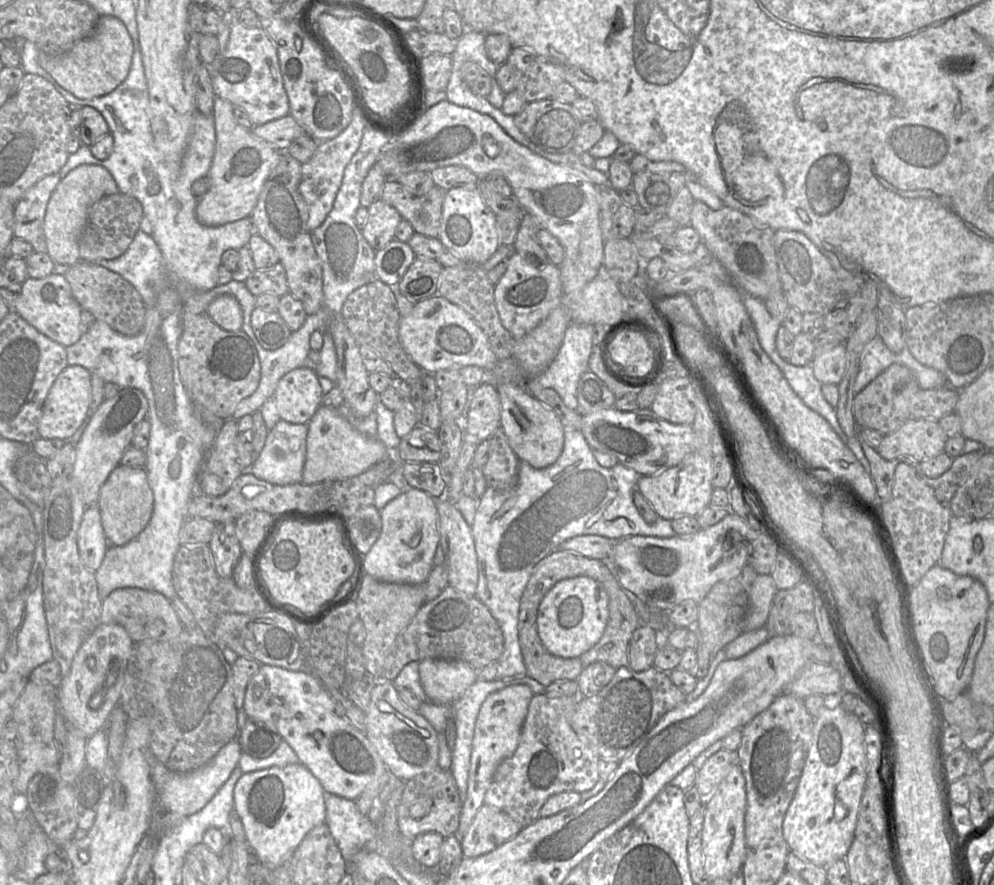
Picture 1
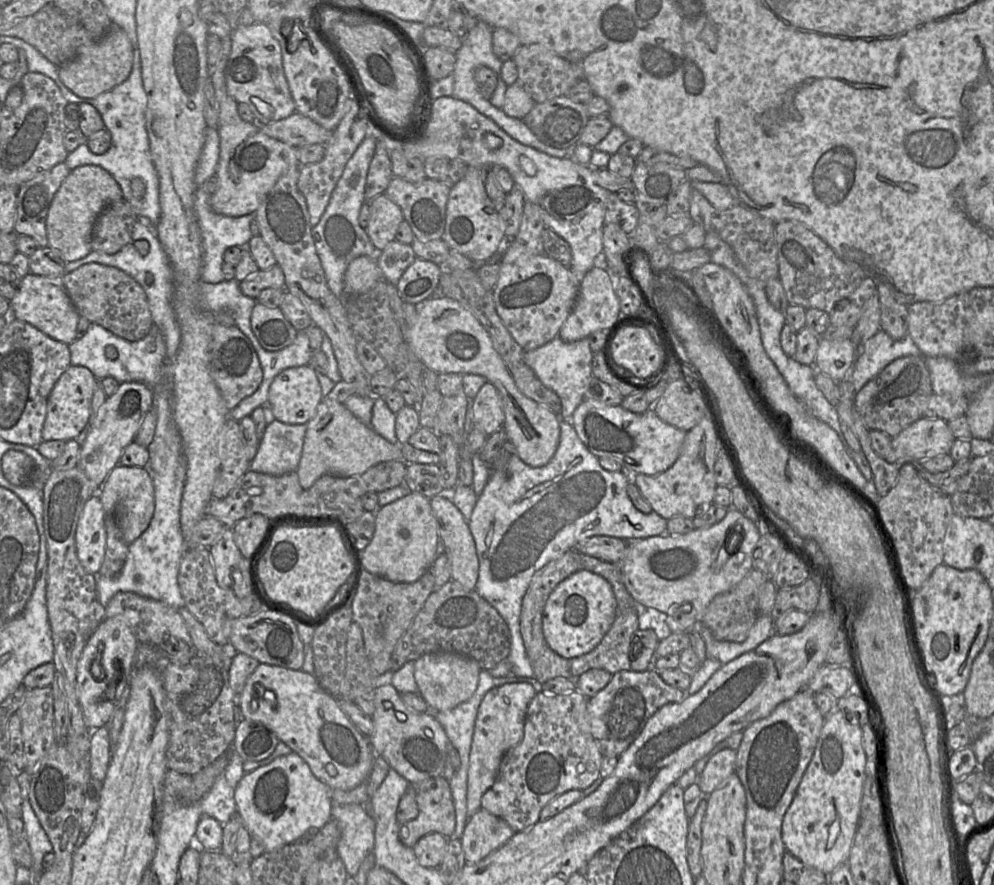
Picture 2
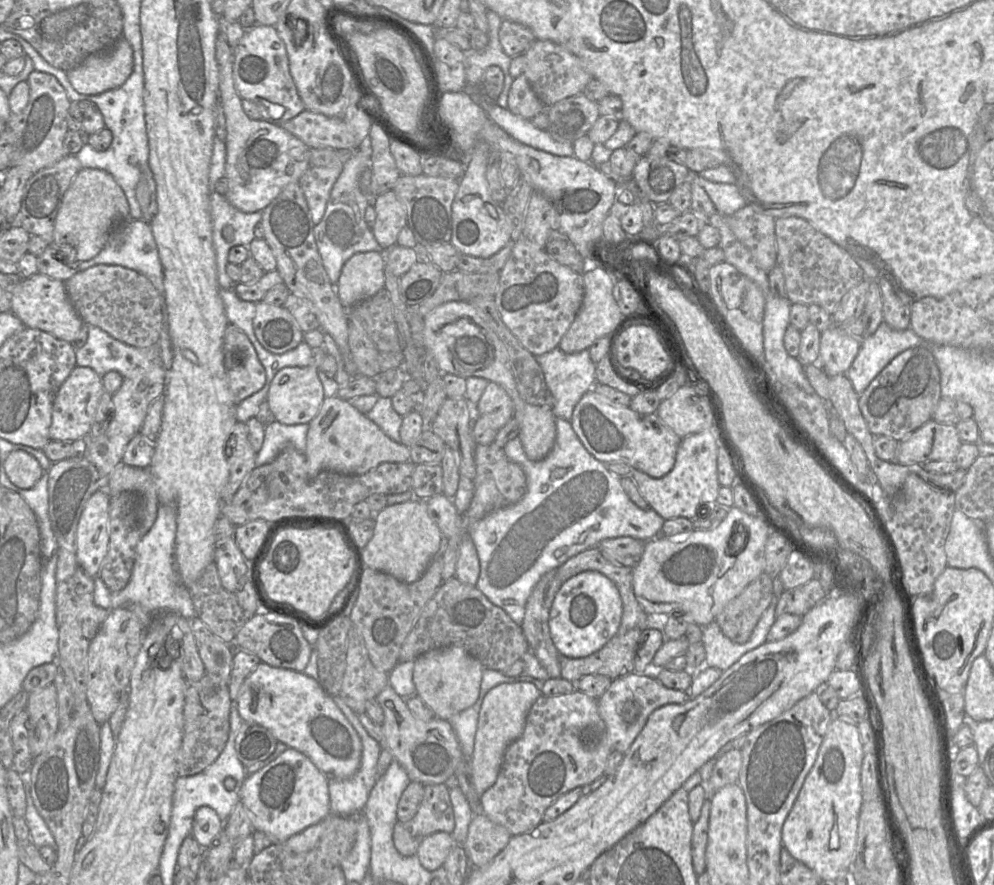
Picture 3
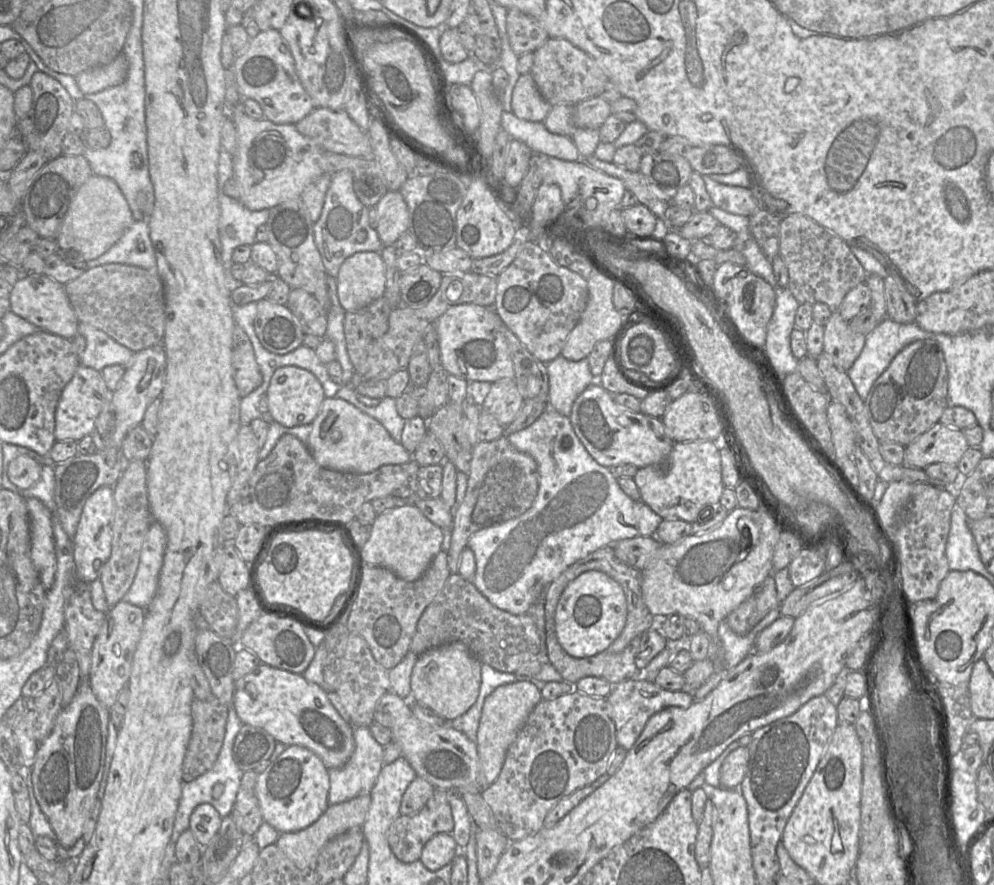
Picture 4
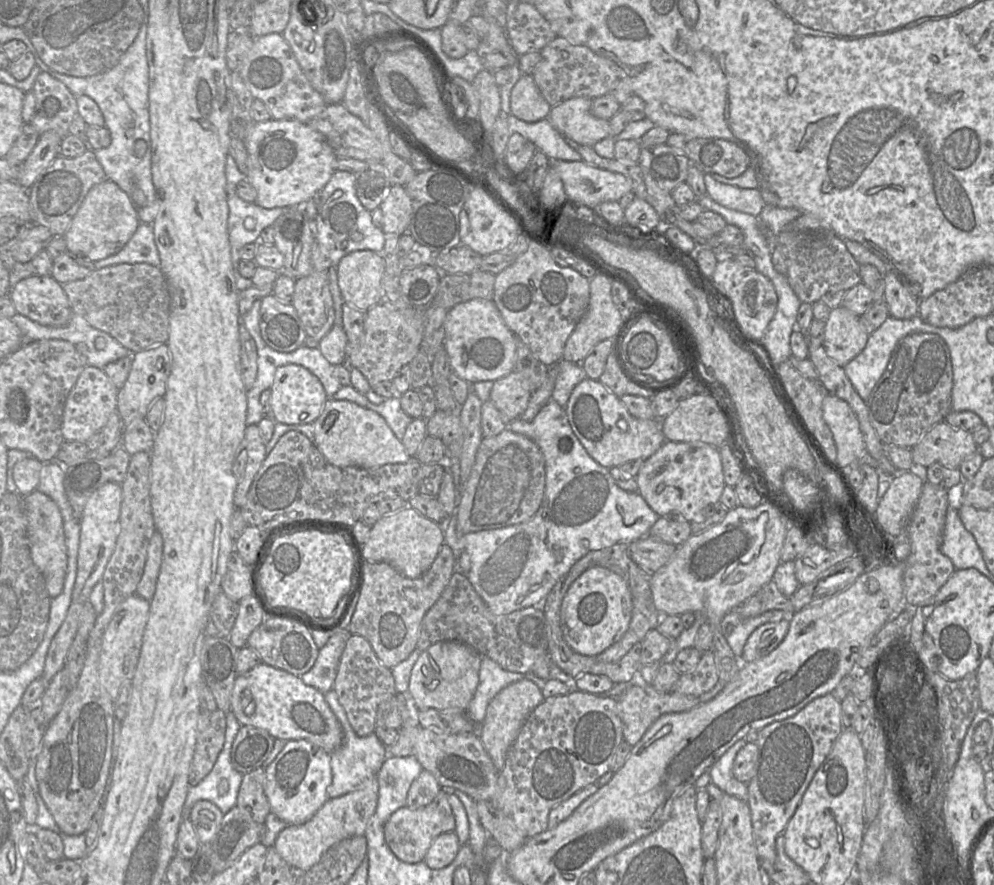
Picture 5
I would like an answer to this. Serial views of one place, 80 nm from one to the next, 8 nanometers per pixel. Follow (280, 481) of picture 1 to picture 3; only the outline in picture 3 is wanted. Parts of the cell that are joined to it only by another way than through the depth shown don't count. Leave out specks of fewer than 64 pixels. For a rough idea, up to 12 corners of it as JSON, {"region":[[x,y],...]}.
{"region":[[309,423],[266,424],[255,467],[289,445],[304,453]]}

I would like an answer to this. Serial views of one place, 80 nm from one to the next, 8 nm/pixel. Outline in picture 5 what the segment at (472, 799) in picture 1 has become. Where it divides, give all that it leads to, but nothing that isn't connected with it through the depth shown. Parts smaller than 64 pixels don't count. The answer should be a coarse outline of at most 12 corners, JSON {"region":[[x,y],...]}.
{"region":[[532,681],[489,702],[478,735],[501,771],[529,714],[544,700]]}

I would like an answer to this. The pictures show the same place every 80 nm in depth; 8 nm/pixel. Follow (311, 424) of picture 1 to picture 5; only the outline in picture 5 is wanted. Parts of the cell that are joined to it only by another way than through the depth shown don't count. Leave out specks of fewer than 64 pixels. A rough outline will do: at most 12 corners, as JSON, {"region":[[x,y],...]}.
{"region":[[328,398],[314,444],[338,467],[411,456],[377,412]]}

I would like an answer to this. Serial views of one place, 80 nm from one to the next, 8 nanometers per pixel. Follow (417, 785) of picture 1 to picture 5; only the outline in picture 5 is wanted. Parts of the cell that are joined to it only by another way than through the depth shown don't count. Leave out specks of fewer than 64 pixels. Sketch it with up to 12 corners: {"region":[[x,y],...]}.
{"region":[[441,789],[431,803],[396,810],[384,825],[393,854],[423,862],[440,834],[455,830]]}

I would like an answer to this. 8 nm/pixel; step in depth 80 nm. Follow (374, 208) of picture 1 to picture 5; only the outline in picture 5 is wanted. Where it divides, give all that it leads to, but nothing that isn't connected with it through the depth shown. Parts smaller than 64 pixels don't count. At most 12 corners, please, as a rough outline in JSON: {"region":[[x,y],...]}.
{"region":[[393,185],[379,208],[382,231],[408,231],[412,202],[405,186]]}

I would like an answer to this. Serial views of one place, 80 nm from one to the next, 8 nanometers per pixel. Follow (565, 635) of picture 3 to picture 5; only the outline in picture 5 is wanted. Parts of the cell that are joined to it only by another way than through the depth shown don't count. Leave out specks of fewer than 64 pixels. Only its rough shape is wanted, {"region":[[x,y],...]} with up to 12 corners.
{"region":[[592,567],[562,601],[564,640],[597,656],[626,633],[625,580]]}

